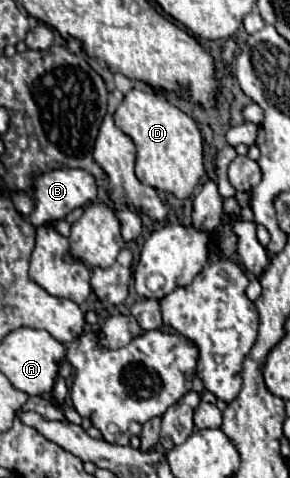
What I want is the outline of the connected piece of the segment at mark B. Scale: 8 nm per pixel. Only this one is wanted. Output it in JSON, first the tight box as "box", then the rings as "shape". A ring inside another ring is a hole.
{"box":[30,169,96,227],"shape":[[[54,169],[34,177],[34,211],[30,223],[34,227],[56,223],[76,207],[86,207],[96,199],[96,179],[84,169]]]}

